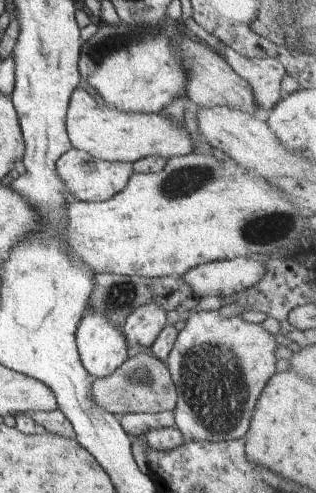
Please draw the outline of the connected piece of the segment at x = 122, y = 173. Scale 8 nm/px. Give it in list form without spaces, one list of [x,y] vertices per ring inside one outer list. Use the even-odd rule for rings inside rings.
[[[70,148],[56,161],[57,175],[65,183],[67,193],[71,193],[75,200],[84,202],[107,201],[116,193],[119,193],[131,175],[133,175],[132,163],[108,162],[99,160],[89,155],[86,151]]]

